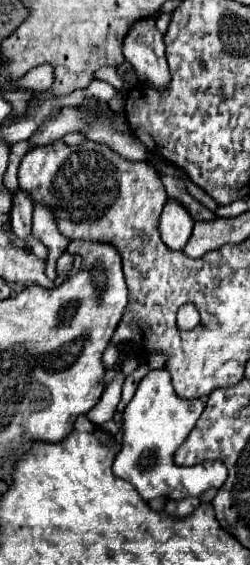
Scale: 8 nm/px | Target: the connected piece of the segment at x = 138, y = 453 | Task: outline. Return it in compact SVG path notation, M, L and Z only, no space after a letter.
M165 369L149 371L135 397L123 411L123 443L121 451L115 455L113 473L129 481L145 501L167 499L181 501L187 497L199 497L207 489L219 489L227 479L227 469L221 461L205 461L193 467L181 467L175 463L173 453L185 443L193 425L201 417L205 403L201 399L179 399L173 391L171 377Z

